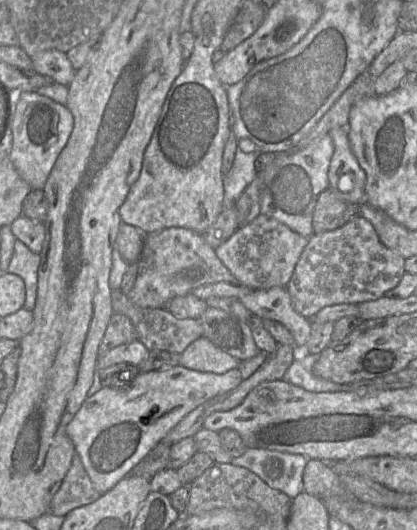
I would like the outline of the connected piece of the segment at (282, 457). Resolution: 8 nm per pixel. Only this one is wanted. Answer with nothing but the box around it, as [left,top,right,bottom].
[231,448,309,500]

